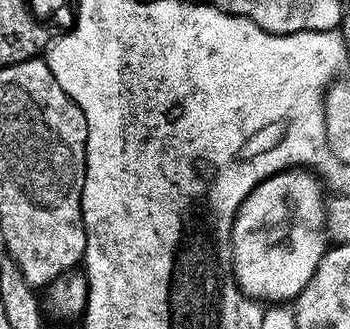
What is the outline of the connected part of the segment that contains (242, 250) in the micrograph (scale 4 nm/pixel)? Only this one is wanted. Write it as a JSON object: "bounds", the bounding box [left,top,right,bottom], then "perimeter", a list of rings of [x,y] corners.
{"bounds":[231,170,329,302],"perimeter":[[[288,170],[270,176],[245,198],[231,227],[231,258],[235,280],[251,299],[260,302],[287,302],[301,294],[313,278],[329,247],[329,204],[323,200],[325,184],[311,170]]]}

